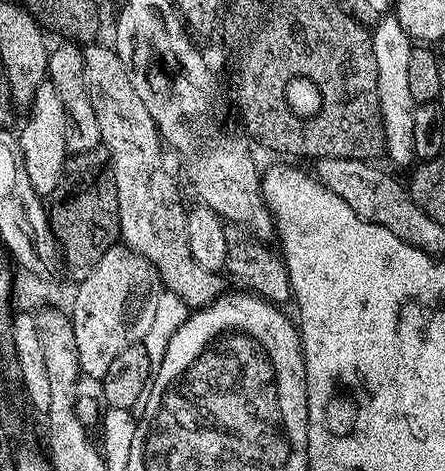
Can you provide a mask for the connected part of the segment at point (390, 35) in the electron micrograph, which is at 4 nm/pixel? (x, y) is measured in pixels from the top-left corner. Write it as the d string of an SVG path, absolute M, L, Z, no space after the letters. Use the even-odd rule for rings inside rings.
M393 16L381 18L378 25L373 27L370 39L372 52L376 52L376 88L386 141L384 154L396 165L409 167L415 161L412 148L412 120L416 103L412 100L412 92L408 89L408 60L412 60L415 47L411 38L404 32L400 20Z

